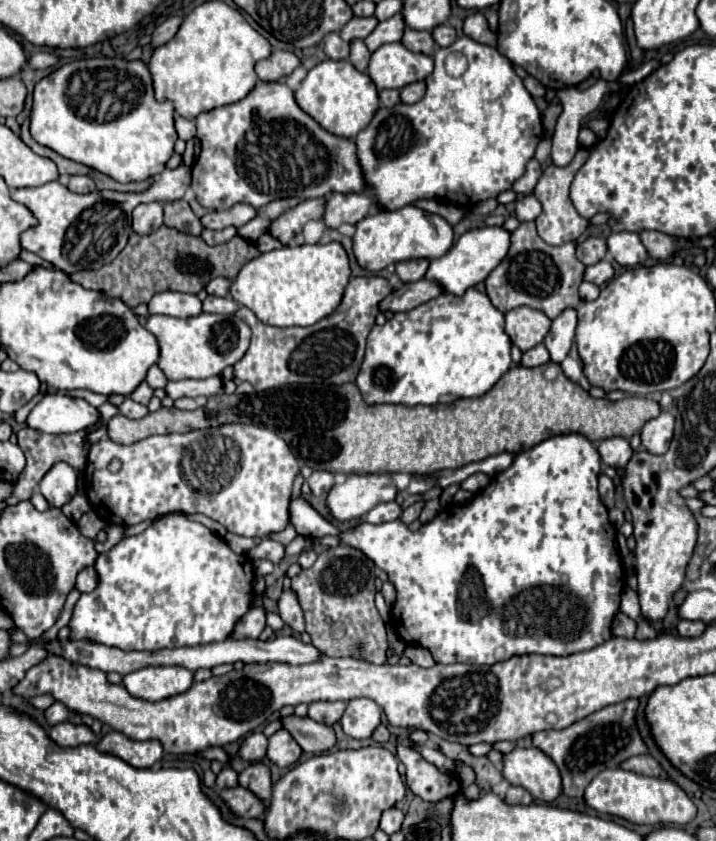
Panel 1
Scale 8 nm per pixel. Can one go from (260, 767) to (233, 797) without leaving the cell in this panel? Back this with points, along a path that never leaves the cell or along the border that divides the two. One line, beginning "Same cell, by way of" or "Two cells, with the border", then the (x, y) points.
Two cells, with the border (239, 785), (243, 786), (244, 788), (248, 788), (248, 790), (254, 792), (254, 794), (258, 796), (259, 799), (269, 800)

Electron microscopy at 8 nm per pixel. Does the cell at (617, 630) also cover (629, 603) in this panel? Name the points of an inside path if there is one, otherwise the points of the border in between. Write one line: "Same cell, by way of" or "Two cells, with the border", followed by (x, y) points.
Two cells, with the border (620, 611), (623, 612), (623, 614), (629, 616), (629, 618), (631, 618), (632, 620), (638, 621)

